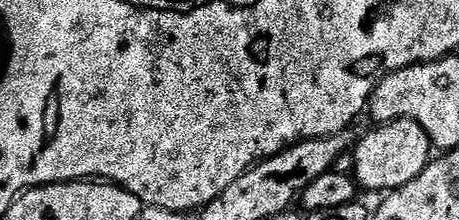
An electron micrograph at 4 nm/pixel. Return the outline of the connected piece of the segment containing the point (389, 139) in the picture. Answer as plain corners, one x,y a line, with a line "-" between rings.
401,119
372,129
363,141
360,144
358,141
353,148
353,155
355,154
353,175
360,189
368,188
371,192
385,194
407,185
413,178
422,174
425,166
432,159
433,145
419,123

